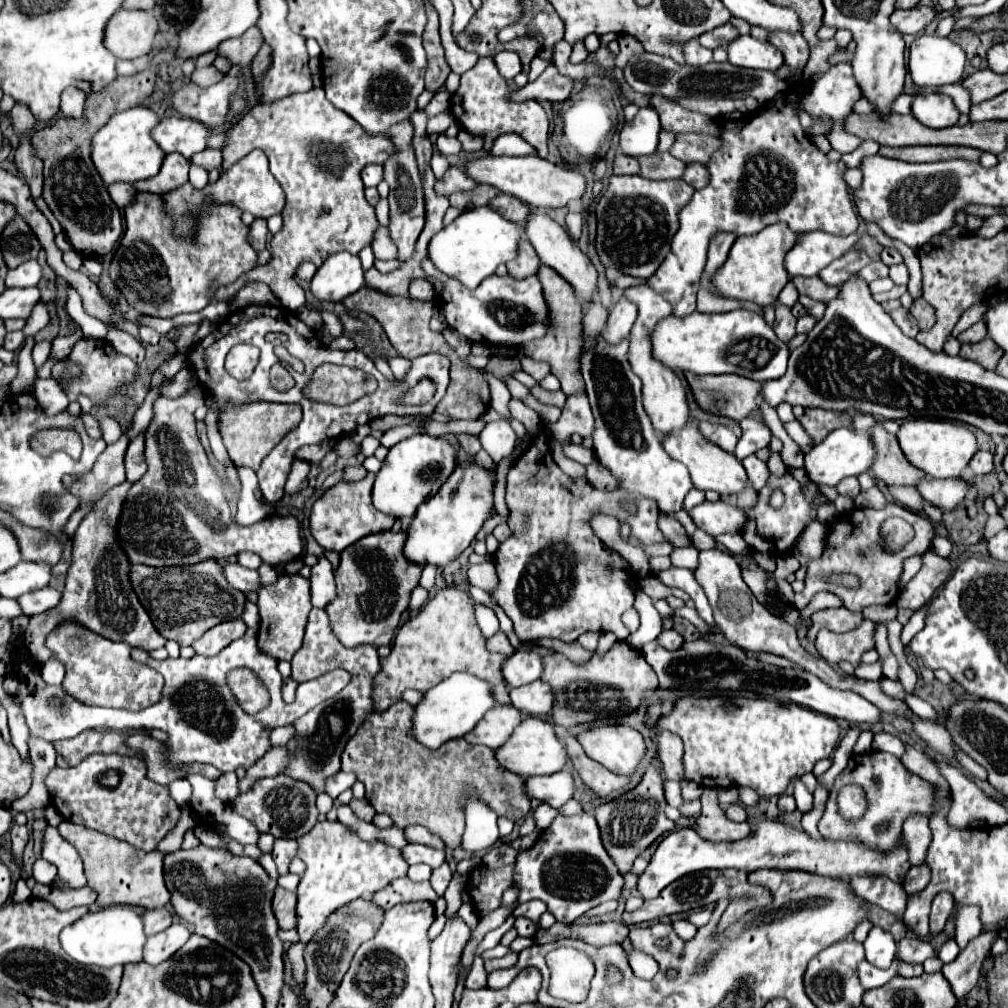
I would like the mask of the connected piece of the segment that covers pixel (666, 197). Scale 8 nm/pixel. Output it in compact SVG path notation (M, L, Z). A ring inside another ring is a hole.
M610 176L606 194L600 198L596 208L598 230L596 230L596 252L606 268L616 268L622 274L634 278L650 278L660 262L666 258L670 240L674 236L674 224L678 224L678 212L690 202L696 190L682 180L648 180L642 176Z

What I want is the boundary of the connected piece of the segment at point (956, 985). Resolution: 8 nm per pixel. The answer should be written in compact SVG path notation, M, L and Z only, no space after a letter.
M988 930L976 936L960 954L954 962L942 966L944 978L950 982L952 992L956 994L958 1000L964 1000L966 994L976 986L978 982L978 972L984 962L984 958L990 954L992 942L1000 938L998 930Z

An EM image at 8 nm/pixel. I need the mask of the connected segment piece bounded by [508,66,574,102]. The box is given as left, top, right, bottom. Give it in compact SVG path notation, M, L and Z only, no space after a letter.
M548 66L534 82L528 82L524 88L514 90L508 94L510 102L526 102L526 100L548 100L548 102L562 102L570 96L574 82L562 76L554 66Z

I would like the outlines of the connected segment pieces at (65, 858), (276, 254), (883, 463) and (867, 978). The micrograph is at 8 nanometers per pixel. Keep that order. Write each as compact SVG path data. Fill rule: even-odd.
M48 826L42 838L42 858L58 868L58 876L68 882L68 888L86 886L86 878L82 872L82 858L76 848L60 838L58 830Z
M312 88L304 94L292 94L278 102L256 104L250 108L238 124L226 130L226 144L222 146L224 160L220 172L228 170L254 148L266 152L272 174L284 188L284 224L270 240L270 262L220 288L214 296L216 300L210 304L228 302L246 282L264 282L270 286L272 294L282 302L282 306L288 306L288 290L294 278L294 270L300 262L312 260L316 266L320 266L330 254L340 250L358 254L362 248L372 244L380 226L374 208L364 198L360 172L372 162L383 165L394 146L384 136L368 134L356 120L334 108L326 100L322 88ZM326 152L340 152L346 164L332 172L330 164L326 164Z
M882 424L872 426L870 430L870 440L876 448L876 456L872 462L872 472L878 480L884 480L886 484L894 486L916 486L922 476L920 470L912 468L912 464L904 458L900 444L894 434L888 434Z
M862 960L858 964L858 978L860 978L860 984L868 990L868 988L880 988L884 986L890 978L896 976L896 962L888 968L888 970L880 970L880 968L874 968L872 964L868 964L866 960Z

